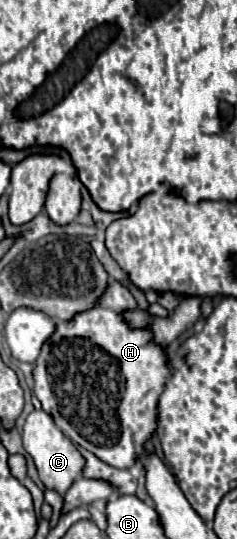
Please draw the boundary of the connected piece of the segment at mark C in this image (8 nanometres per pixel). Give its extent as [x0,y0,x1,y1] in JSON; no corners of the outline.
[23,411,85,495]

